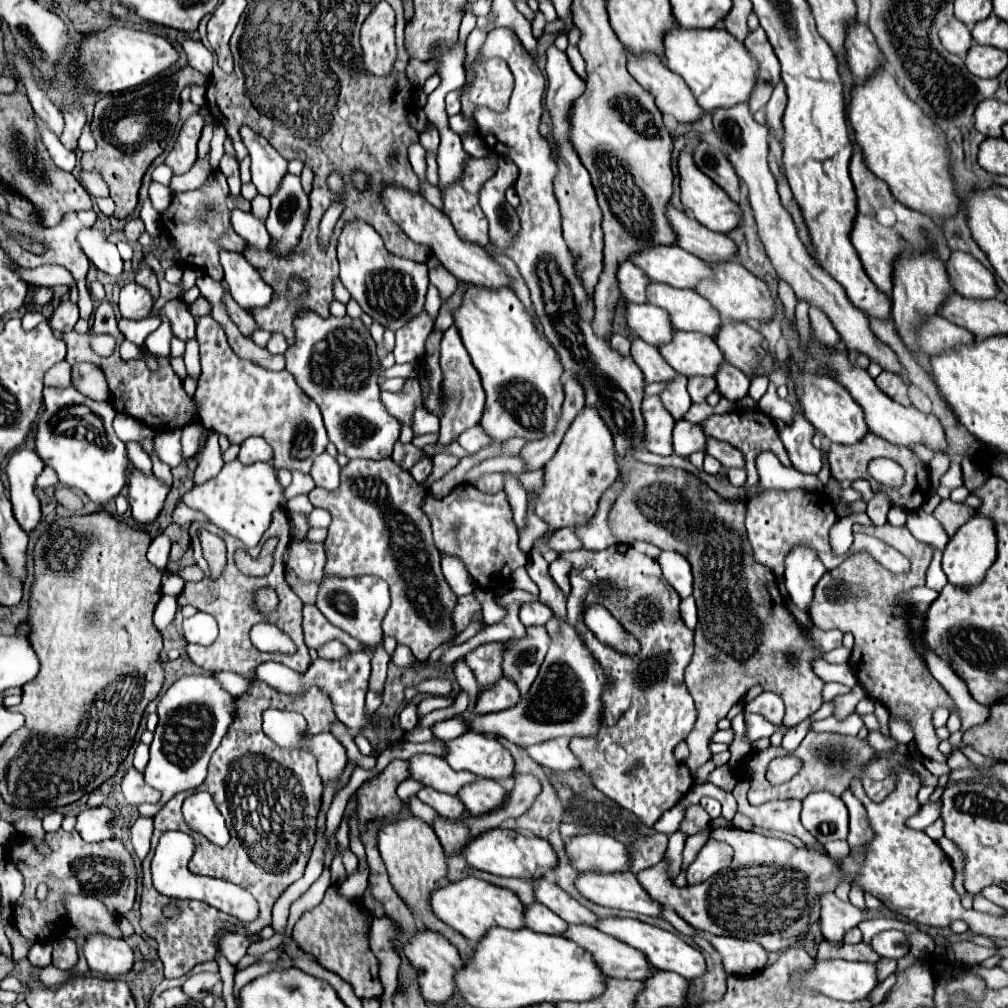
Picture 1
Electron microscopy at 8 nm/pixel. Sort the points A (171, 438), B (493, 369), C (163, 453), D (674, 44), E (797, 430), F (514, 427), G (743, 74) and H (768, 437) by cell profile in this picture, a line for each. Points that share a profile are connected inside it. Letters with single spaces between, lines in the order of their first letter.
A C
B F
D G
E
H

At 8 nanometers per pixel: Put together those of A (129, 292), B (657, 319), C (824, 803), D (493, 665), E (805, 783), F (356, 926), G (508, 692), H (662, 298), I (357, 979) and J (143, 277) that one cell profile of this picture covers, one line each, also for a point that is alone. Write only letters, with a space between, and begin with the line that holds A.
A
B
C
D
E
F I
G
H
J

